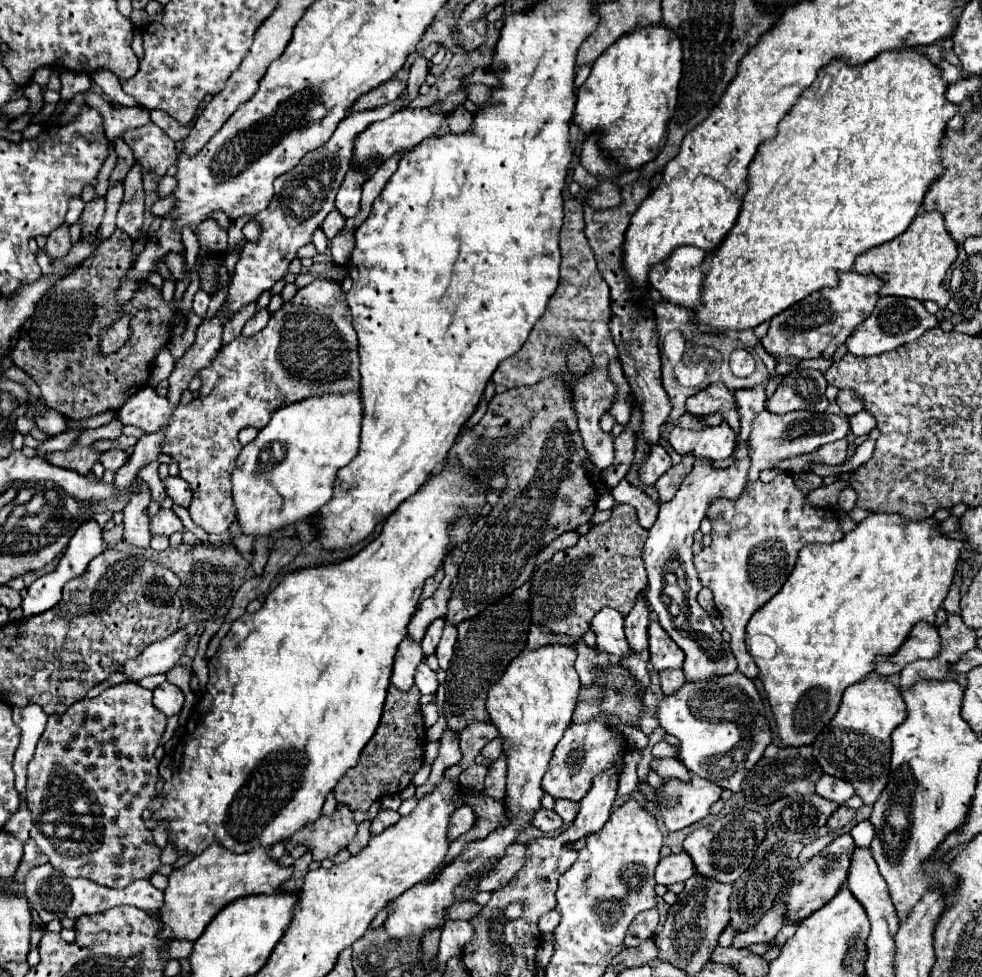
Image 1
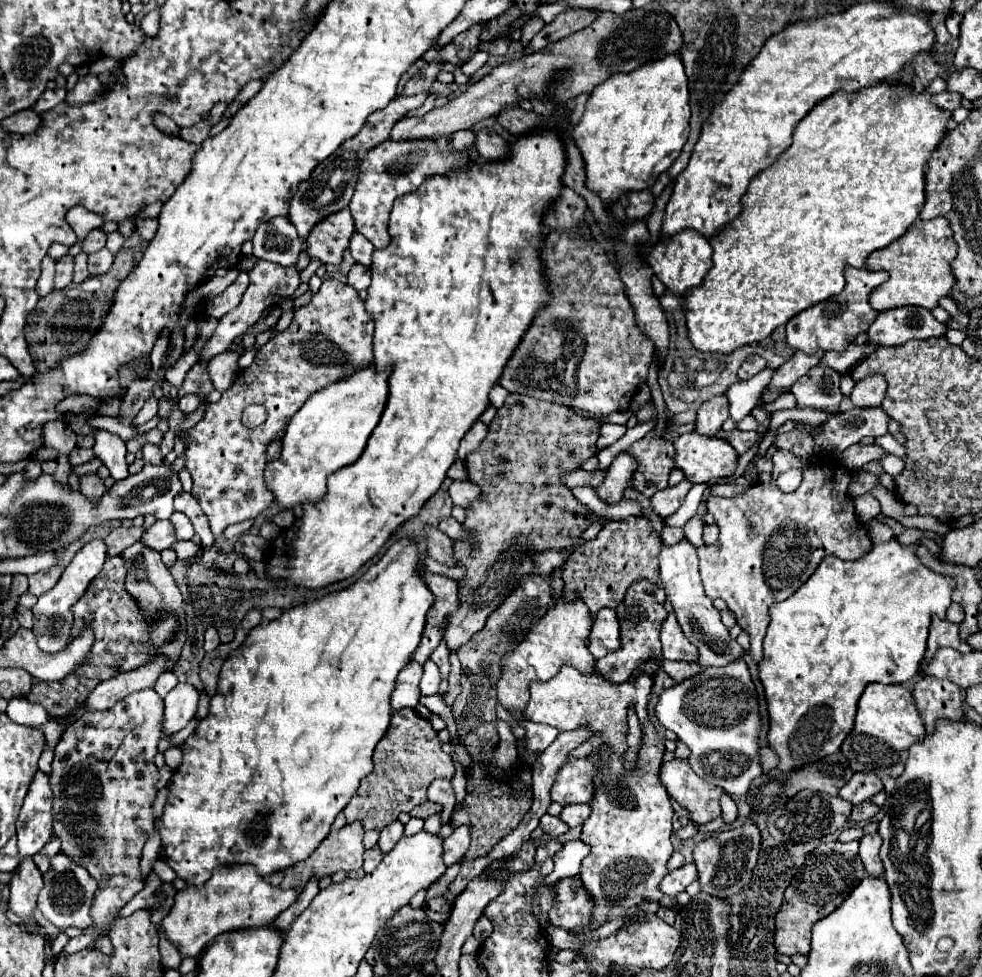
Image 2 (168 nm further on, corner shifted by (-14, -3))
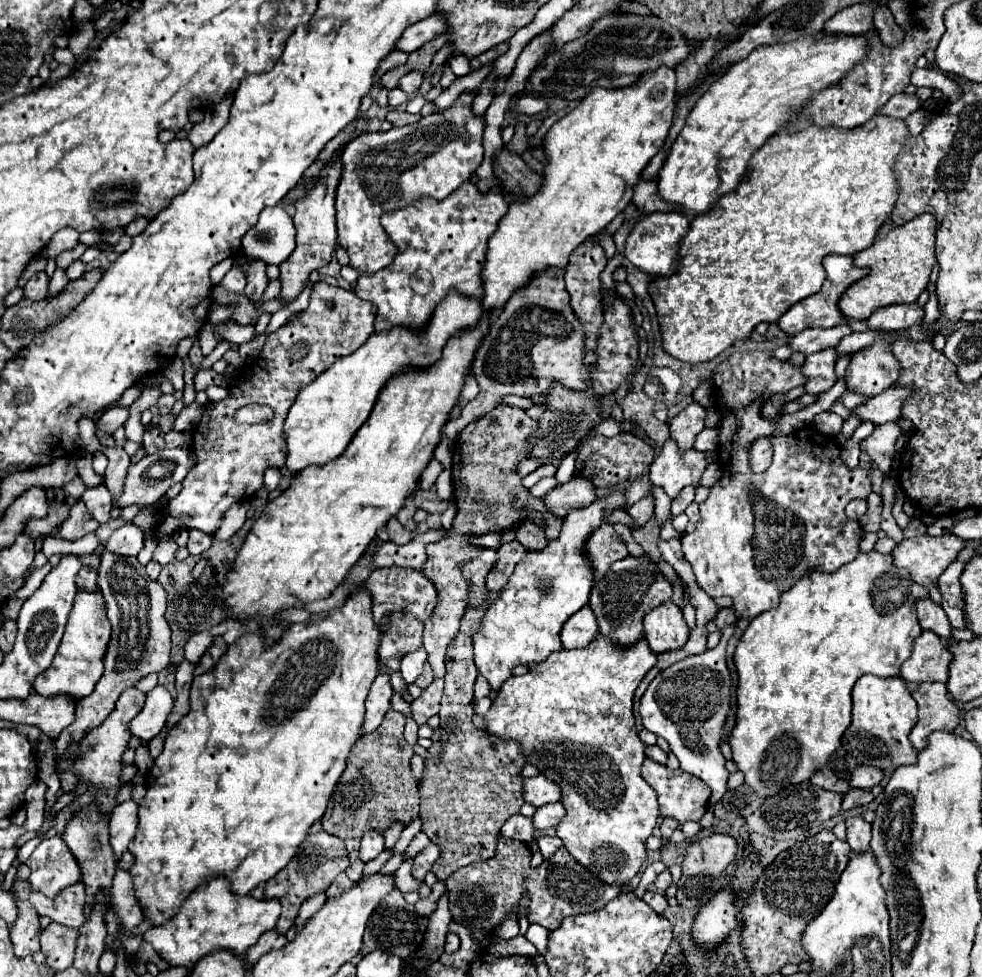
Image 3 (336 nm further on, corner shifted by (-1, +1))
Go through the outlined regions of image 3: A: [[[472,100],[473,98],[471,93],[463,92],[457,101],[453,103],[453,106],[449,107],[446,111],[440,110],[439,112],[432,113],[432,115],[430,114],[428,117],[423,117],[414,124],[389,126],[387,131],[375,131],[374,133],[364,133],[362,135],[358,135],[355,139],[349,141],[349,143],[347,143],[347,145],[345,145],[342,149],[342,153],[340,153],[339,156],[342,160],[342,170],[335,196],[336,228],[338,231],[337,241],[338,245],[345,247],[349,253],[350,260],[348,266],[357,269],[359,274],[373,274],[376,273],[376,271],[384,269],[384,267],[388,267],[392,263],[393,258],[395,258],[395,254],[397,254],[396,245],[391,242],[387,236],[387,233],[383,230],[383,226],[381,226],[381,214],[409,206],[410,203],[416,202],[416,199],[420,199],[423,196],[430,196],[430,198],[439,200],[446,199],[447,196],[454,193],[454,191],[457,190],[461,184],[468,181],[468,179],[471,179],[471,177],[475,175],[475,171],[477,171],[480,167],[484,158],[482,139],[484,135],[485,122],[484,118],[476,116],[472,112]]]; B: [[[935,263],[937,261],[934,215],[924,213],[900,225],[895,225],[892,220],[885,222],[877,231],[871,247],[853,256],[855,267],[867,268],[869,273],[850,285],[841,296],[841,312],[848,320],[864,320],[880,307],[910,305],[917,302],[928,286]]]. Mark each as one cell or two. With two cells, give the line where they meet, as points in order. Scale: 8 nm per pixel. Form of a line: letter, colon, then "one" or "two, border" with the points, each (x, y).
A: one
B: one

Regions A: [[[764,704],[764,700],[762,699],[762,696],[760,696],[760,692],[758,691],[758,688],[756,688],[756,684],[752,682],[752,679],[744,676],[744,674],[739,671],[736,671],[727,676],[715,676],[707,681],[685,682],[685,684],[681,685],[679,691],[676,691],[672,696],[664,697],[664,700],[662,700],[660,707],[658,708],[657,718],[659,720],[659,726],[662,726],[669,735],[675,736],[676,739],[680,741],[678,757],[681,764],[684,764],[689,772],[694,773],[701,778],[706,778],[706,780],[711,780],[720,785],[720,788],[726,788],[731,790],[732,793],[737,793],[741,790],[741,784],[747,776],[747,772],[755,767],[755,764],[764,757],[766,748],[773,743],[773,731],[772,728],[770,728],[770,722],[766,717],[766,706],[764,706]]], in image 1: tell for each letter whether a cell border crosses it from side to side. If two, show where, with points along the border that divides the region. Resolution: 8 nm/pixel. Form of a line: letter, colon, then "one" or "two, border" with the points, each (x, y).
A: one

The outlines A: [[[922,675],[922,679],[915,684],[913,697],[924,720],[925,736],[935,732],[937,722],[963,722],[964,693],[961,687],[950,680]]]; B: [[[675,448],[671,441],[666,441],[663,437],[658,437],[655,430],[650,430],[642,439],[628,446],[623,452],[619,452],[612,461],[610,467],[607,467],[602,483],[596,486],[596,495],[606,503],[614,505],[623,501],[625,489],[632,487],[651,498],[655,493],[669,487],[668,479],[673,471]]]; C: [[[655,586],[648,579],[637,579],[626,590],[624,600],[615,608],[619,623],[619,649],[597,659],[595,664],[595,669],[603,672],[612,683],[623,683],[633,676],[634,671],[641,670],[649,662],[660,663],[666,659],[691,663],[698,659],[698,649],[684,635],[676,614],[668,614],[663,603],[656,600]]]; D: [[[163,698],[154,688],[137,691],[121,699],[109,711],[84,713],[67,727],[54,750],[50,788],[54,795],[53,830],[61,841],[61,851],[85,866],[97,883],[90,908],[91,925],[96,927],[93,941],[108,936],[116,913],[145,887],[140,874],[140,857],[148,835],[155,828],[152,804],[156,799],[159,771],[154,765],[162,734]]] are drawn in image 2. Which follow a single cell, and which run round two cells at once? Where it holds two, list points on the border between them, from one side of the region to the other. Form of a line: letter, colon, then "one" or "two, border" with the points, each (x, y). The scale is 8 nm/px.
A: one
B: two, border (624, 451), (634, 459), (635, 464), (627, 482), (628, 486)
C: two, border (669, 614), (661, 623), (658, 632), (661, 656), (663, 658)
D: one

